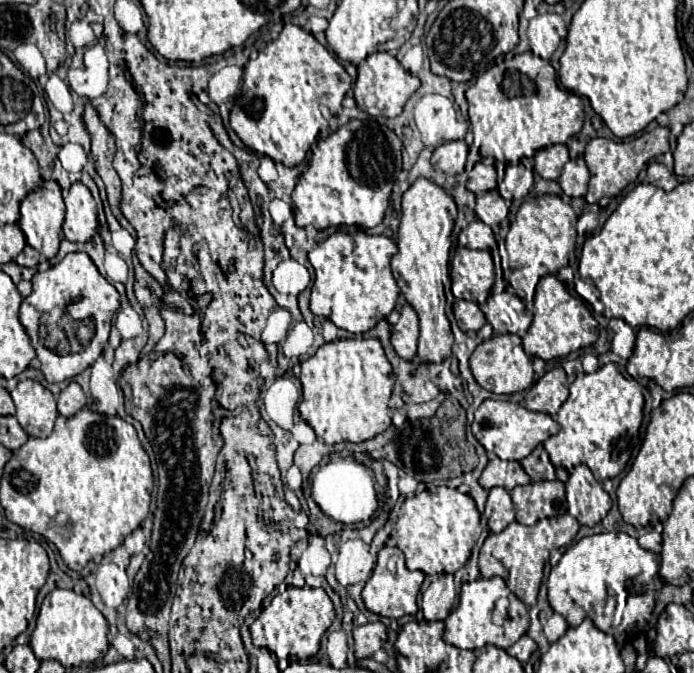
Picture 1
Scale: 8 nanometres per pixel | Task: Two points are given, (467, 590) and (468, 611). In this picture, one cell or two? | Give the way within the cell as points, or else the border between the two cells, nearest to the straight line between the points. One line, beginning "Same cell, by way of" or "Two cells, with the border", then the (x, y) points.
Same cell, by way of (467, 609)

